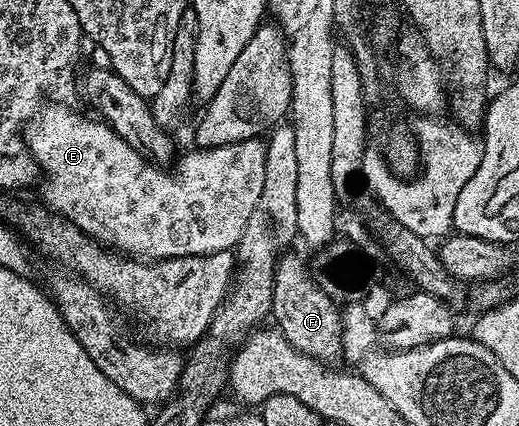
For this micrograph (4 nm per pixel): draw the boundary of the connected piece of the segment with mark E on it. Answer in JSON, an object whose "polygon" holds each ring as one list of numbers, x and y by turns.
{"polygon":[[66,104,43,105,24,130,26,146,37,160,41,174,41,201,49,210,76,224,80,232,101,246,139,260,204,256,237,247,252,212,258,207,260,192,264,192,266,143,261,137,191,149,191,154,184,155,177,163,179,174,169,174,169,169,156,166,141,156,106,158,108,127,105,121,81,118,70,109,74,108]]}

